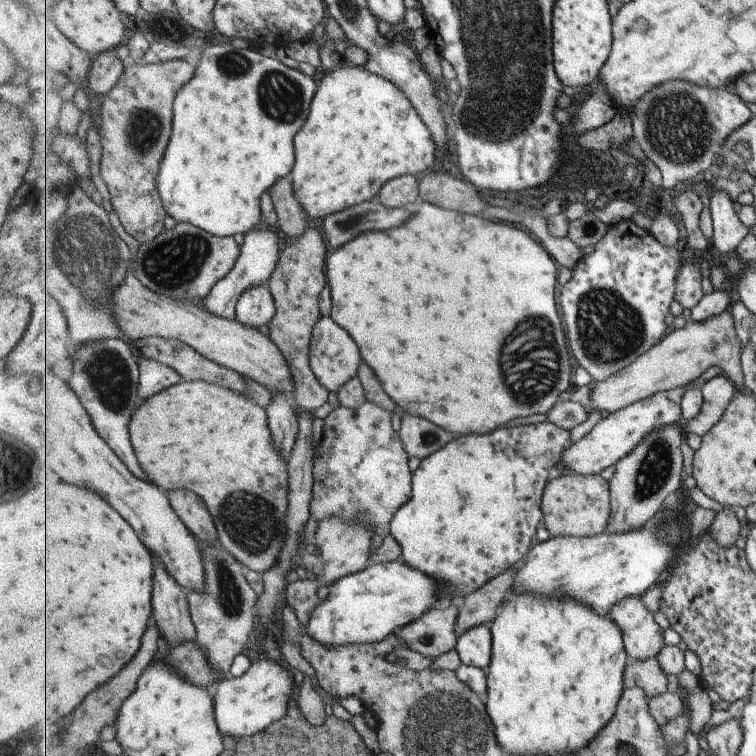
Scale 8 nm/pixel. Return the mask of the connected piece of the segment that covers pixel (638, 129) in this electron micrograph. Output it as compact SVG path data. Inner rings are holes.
M679 82L655 88L655 92L633 112L633 126L643 150L661 168L663 186L669 189L697 177L716 164L715 156L719 155L727 138L745 126L751 117L753 112L736 92L727 88L707 90Z

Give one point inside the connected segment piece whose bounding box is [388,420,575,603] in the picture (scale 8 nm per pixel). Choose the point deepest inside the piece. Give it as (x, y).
(474, 513)

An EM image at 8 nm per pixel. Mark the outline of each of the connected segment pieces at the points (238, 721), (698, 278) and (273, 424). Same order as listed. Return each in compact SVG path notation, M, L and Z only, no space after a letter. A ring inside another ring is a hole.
M264 658L252 663L240 677L230 677L212 690L219 730L223 736L253 736L255 733L274 727L277 721L287 716L291 696L299 681L298 673L283 668L283 664Z
M694 262L683 265L683 270L679 272L675 300L683 304L683 308L693 310L705 296L701 289L701 282L703 282L703 276L701 276L699 264Z
M285 392L272 393L273 402L267 406L269 425L273 442L283 454L283 458L290 461L293 448L299 438L300 424L297 412L293 410L290 396Z

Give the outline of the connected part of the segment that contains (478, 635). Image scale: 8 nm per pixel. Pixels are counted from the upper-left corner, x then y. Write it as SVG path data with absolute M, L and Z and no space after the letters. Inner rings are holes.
M490 624L476 626L458 638L456 652L467 666L487 670L494 651L494 633Z

